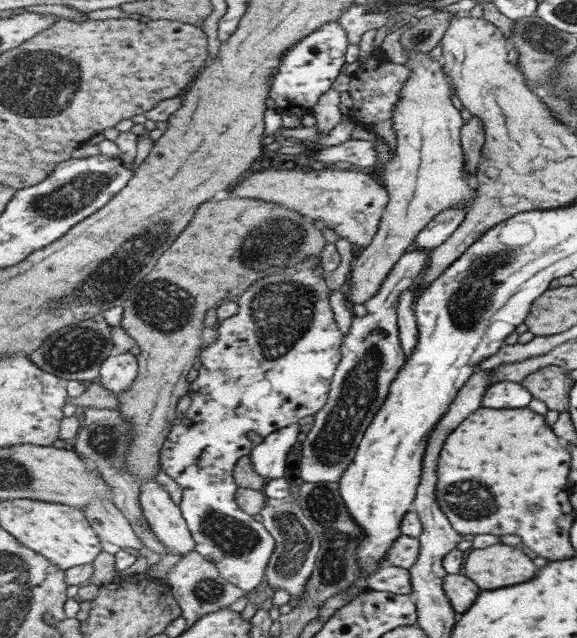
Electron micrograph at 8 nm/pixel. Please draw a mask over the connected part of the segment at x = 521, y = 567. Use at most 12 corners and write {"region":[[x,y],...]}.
{"region":[[521,545],[471,549],[465,575],[485,590],[531,580]]}

